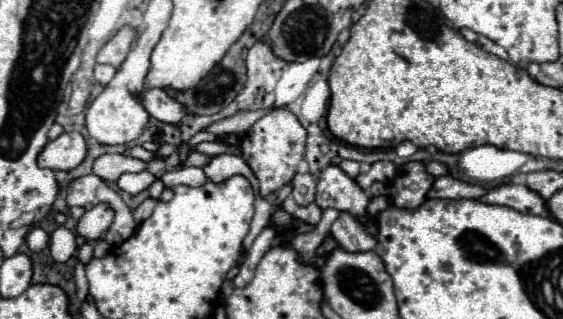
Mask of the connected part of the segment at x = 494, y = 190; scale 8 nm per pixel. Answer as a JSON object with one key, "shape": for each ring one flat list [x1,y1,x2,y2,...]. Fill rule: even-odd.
{"shape":[[505,183,505,185,491,187,483,197,479,197,479,201,489,203,489,205,505,205,505,207,511,207,521,213,543,215,543,217,547,215,545,201,525,185]]}

